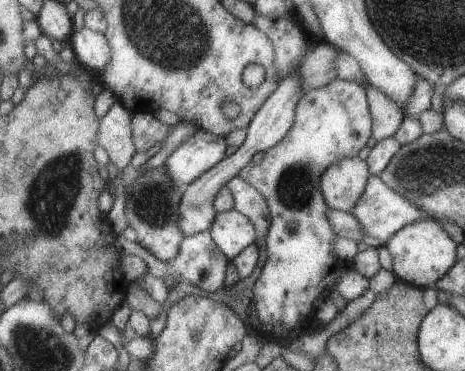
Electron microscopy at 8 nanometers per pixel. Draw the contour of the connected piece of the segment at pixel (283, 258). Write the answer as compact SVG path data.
M336 78L320 88L305 91L294 112L294 122L288 132L282 140L273 144L272 148L263 150L261 162L250 161L244 168L230 172L231 175L238 176L250 186L254 186L262 194L268 207L270 226L265 236L267 257L259 277L252 286L252 300L259 322L257 330L265 344L281 343L284 337L301 335L315 319L314 300L324 292L329 293L331 288L334 288L346 303L358 298L369 288L368 280L358 274L354 267L338 268L338 257L332 252L332 242L337 234L334 234L330 222L326 220L329 208L318 188L320 176L330 164L342 158L357 156L371 136L371 116L365 88L358 86L356 82Z

